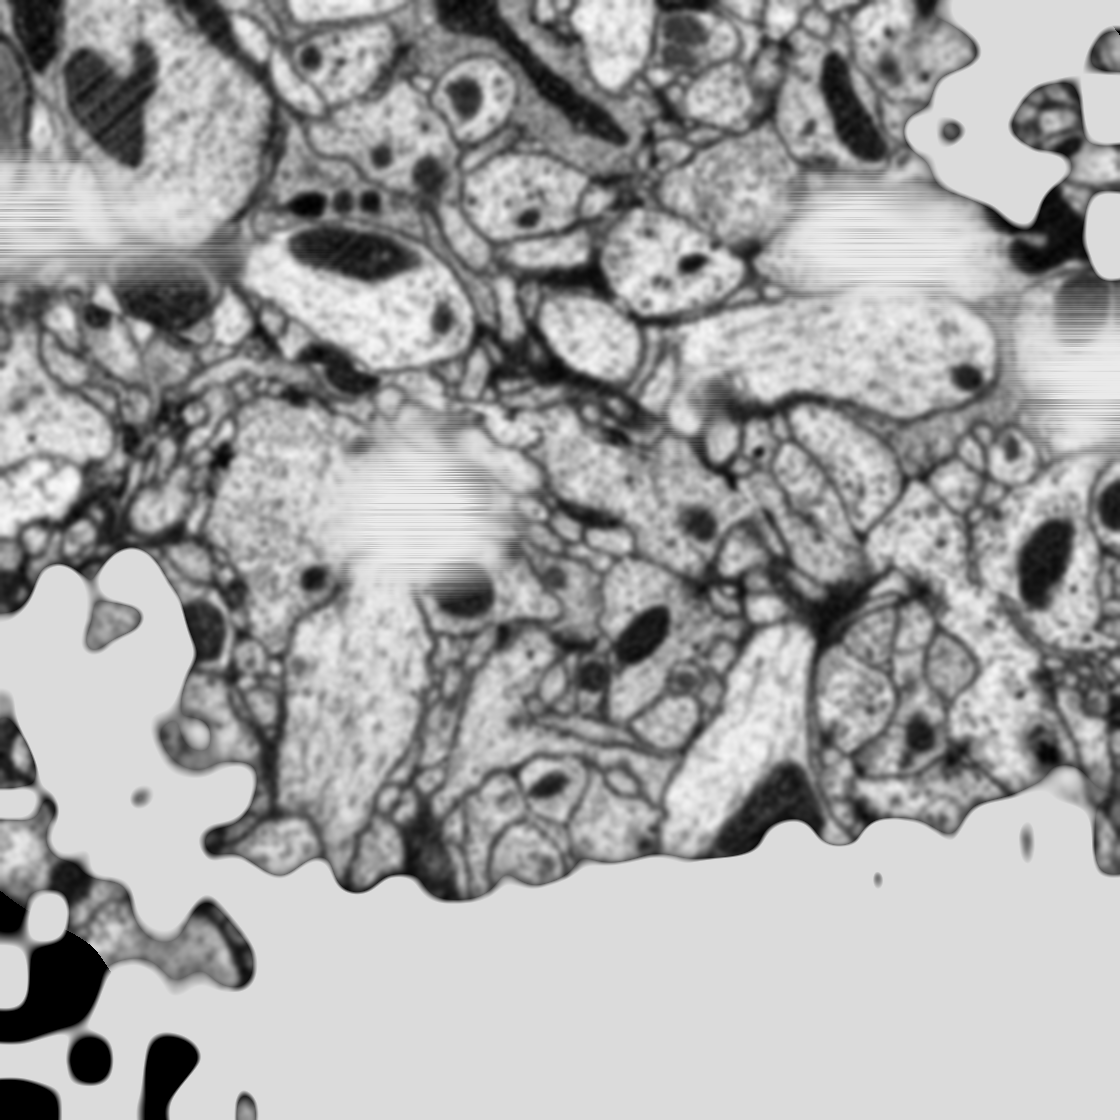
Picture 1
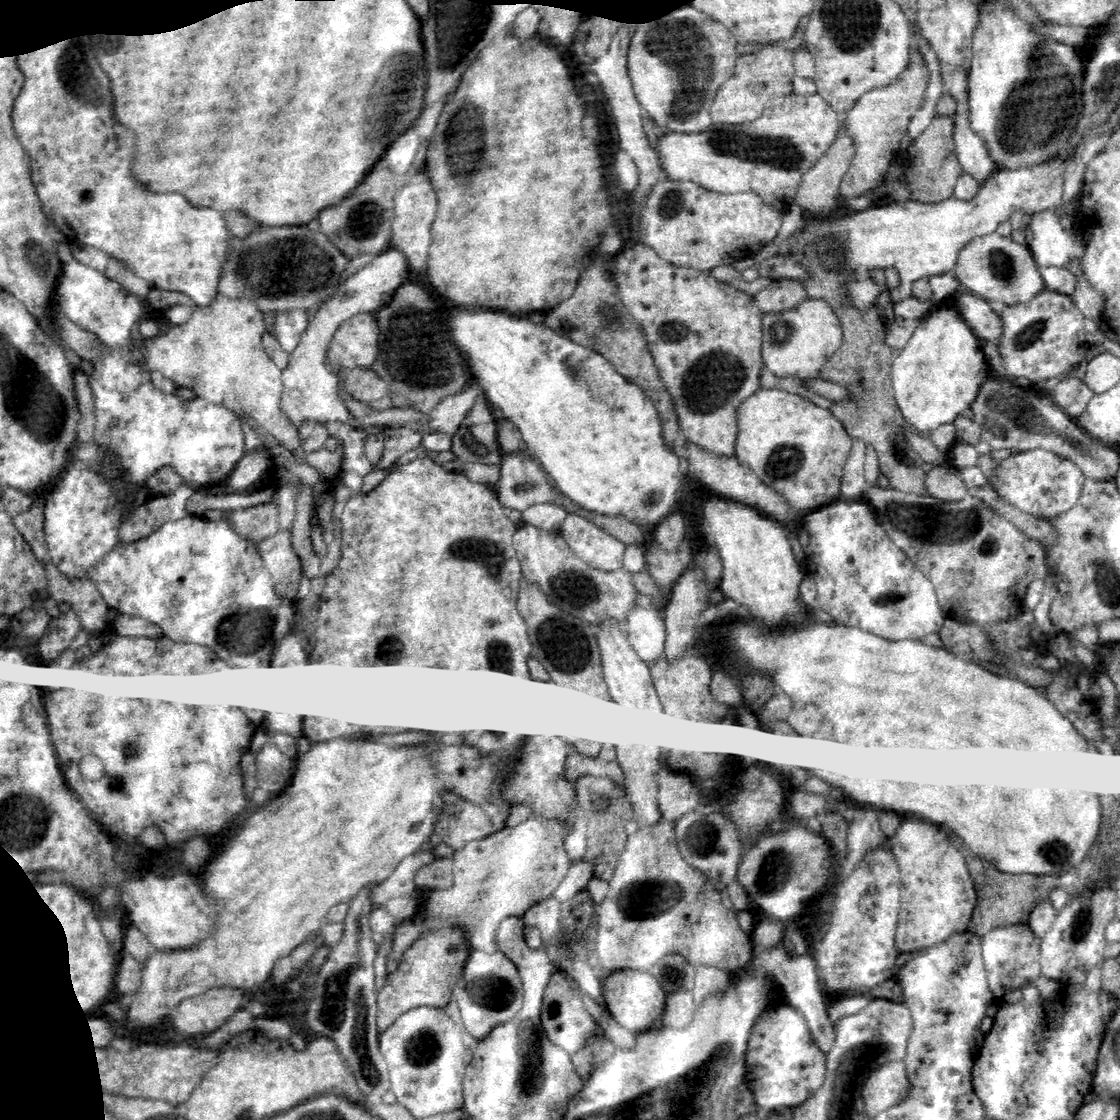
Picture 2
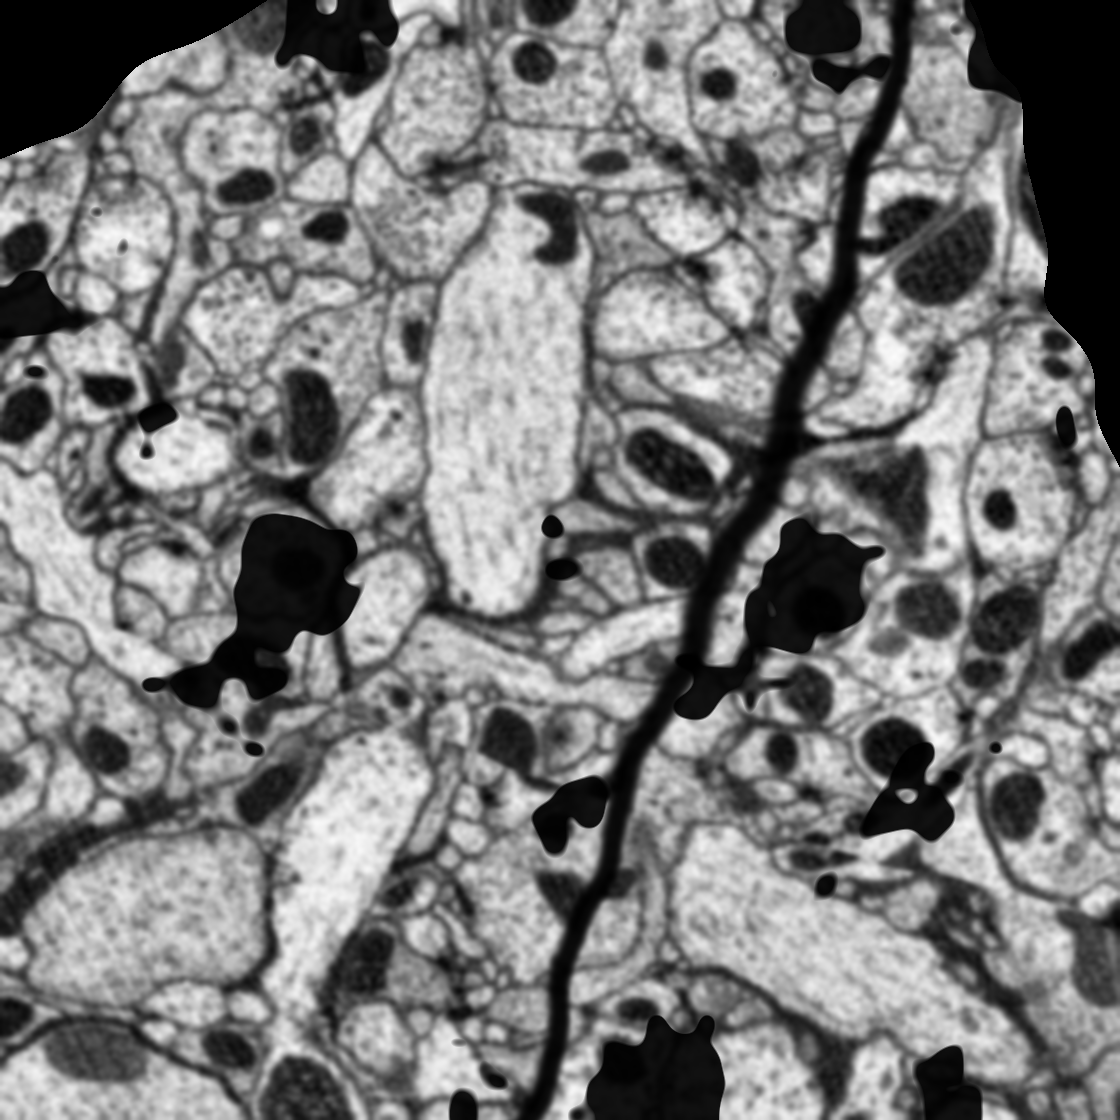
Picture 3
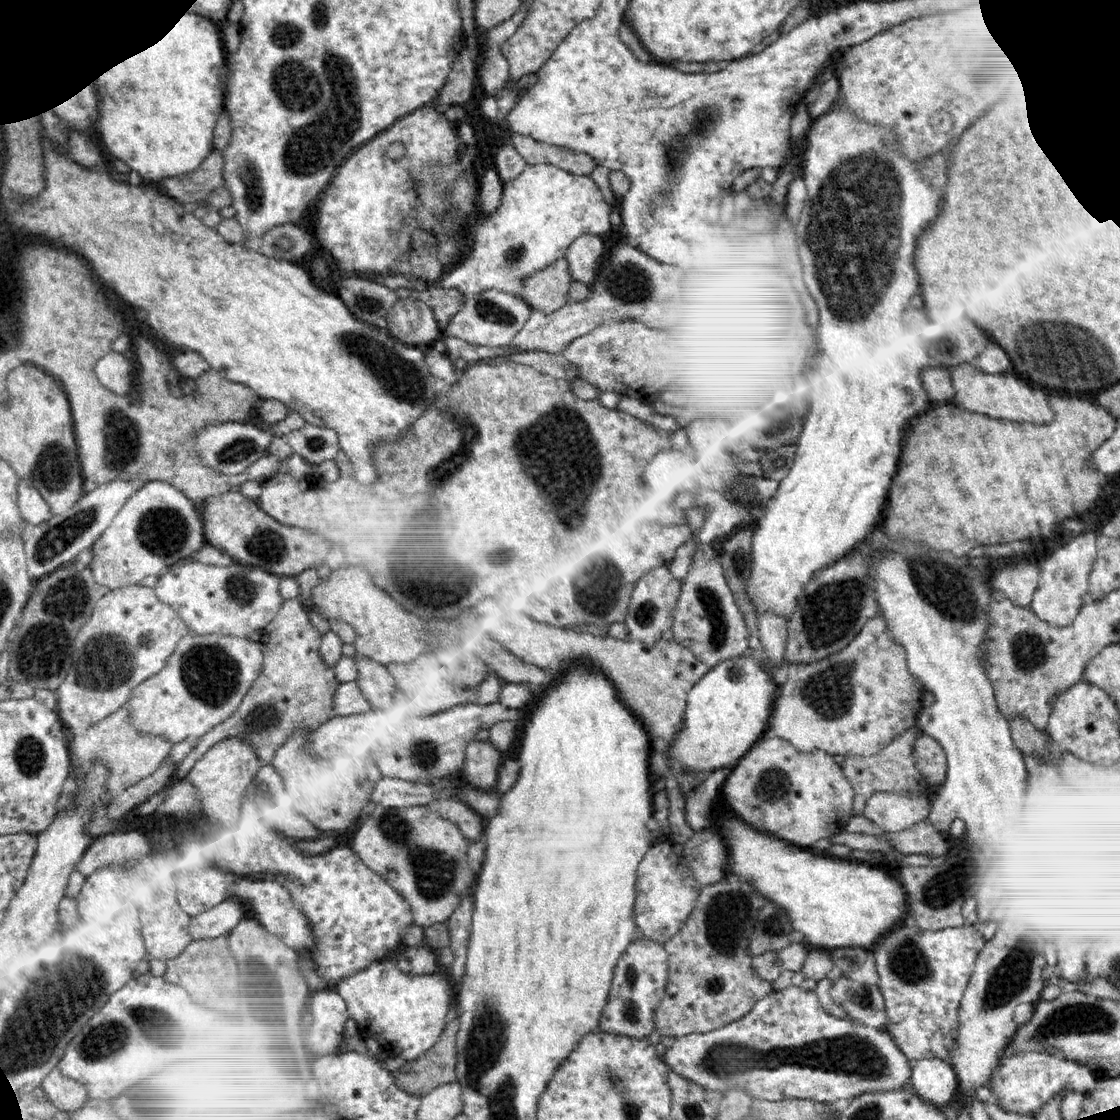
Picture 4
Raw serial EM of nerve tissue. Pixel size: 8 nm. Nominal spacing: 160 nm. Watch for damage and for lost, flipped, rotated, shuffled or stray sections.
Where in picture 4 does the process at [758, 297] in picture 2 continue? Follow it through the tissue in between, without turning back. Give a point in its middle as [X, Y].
[928, 754]

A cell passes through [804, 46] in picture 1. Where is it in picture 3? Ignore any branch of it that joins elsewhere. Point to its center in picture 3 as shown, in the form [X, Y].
[322, 237]

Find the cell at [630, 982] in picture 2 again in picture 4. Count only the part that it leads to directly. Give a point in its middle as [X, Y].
[223, 773]

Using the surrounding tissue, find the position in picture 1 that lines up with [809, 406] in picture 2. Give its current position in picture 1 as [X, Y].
[530, 152]

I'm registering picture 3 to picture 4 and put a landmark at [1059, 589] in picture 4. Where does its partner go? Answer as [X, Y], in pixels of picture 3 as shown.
[69, 805]

